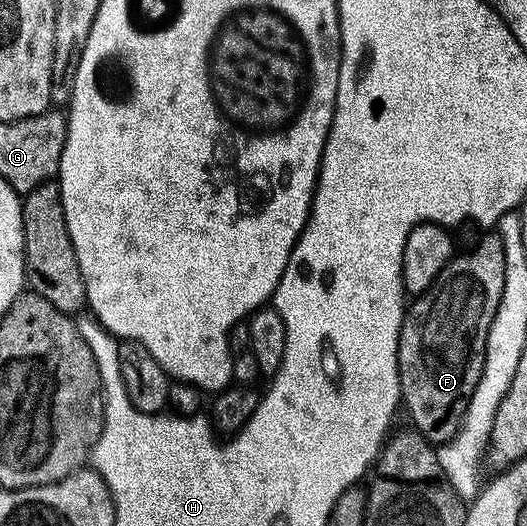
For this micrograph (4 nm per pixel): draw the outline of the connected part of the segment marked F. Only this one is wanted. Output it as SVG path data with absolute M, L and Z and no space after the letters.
M487 232L484 234L487 235L468 254L459 252L452 257L450 264L439 273L437 280L431 285L431 289L426 290L424 294L418 295L412 301L415 303L412 306L410 303L406 307L403 316L403 327L399 333L399 397L401 406L404 411L407 409L407 414L411 417L412 423L410 422L410 425L432 444L447 442L461 428L467 405L477 388L477 380L481 376L483 365L485 364L485 344L487 343L489 324L493 324L493 316L497 312L497 304L500 303L503 289L505 288L505 244L501 244L498 233Z

